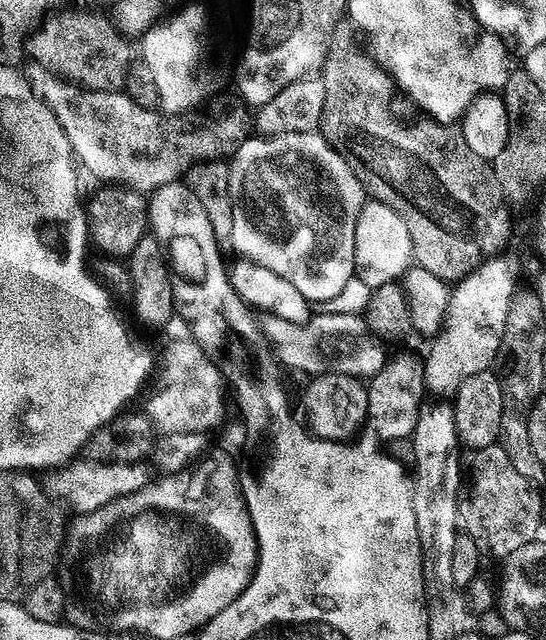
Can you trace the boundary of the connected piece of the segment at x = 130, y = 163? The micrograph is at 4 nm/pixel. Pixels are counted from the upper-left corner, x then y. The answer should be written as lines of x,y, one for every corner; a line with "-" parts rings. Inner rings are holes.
28,61
26,65
21,70
23,77
27,79
29,88
33,88
37,100
41,100
49,112
57,116
57,124
61,124
65,136
69,136
76,163
86,173
88,170
93,177
100,178
100,183
122,184
130,186
132,190
152,192
161,185
176,181
175,166
186,168
198,160
215,160
227,156
223,154
229,153
243,138
239,110
227,102
212,101
206,108
172,116
159,110
141,108
141,104
134,102
123,90
85,90
75,82
58,78
49,72
49,68
41,68
41,64

